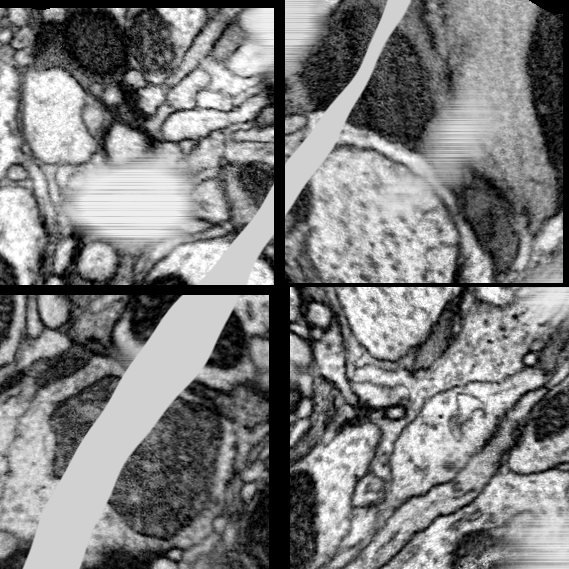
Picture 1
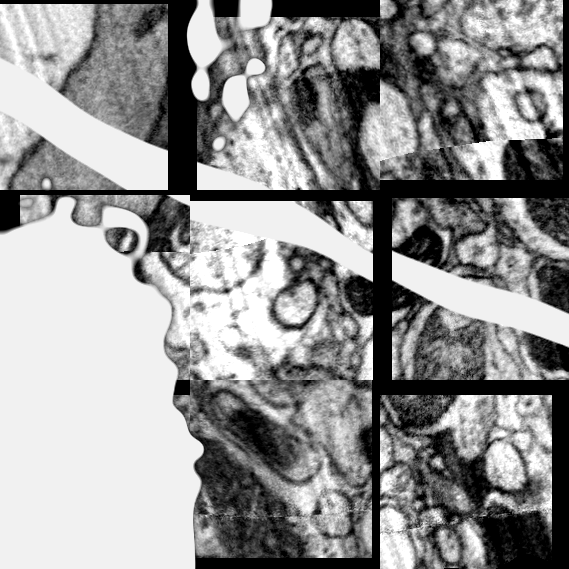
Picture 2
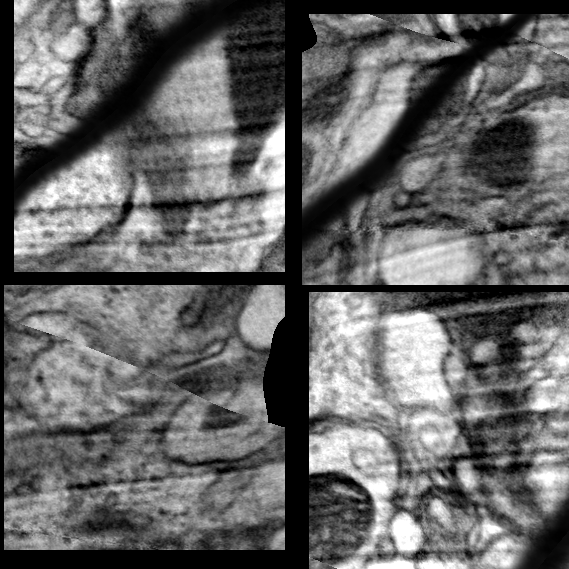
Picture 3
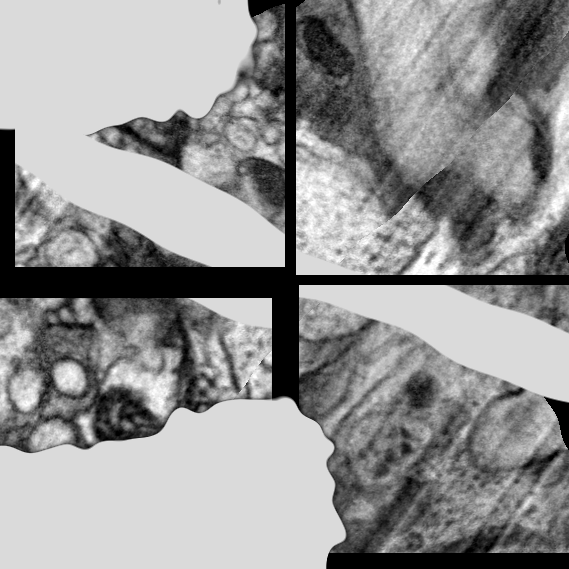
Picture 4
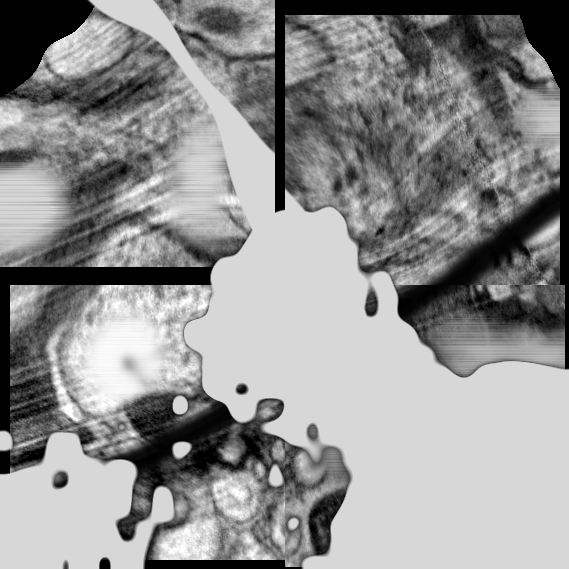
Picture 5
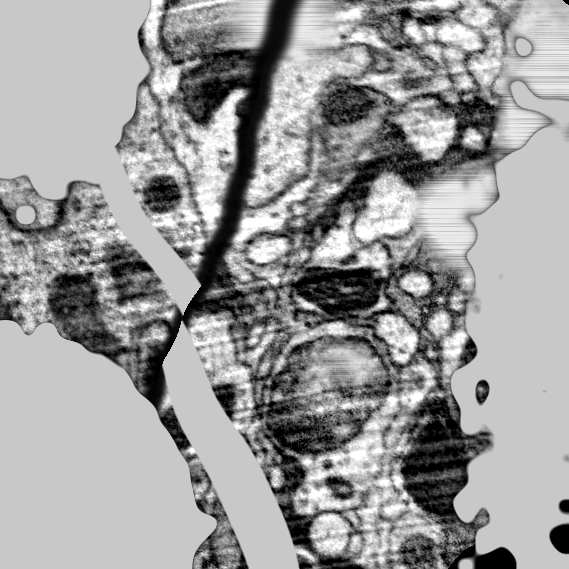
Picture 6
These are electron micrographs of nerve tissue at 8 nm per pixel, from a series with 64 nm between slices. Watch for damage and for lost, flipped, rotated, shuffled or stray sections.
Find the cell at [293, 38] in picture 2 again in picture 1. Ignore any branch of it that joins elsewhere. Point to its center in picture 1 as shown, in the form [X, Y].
[388, 246]

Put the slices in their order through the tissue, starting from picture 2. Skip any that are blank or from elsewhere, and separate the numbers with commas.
2, 6, 4, 5, 3, 1

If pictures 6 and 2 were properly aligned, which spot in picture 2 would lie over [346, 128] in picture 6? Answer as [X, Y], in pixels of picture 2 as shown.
[320, 120]

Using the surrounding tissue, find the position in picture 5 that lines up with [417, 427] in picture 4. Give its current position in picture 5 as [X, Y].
[323, 172]

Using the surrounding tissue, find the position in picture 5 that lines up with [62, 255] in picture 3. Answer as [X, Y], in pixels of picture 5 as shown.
[196, 241]

